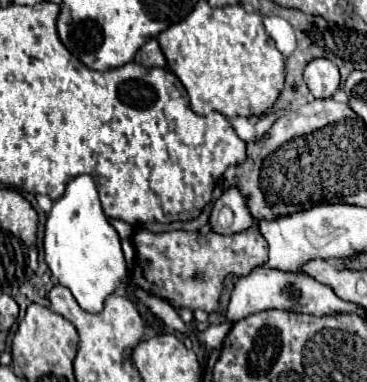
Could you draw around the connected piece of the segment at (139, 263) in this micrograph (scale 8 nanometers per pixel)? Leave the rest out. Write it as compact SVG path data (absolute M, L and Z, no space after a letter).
M138 229L132 235L132 245L136 251L134 265L130 267L126 295L138 305L138 311L144 319L148 319L150 311L140 305L134 295L136 289L144 289L150 295L166 299L174 309L204 309L212 313L218 307L218 297L222 291L222 283L226 275L248 275L256 267L266 265L264 257L268 255L268 247L264 237L256 233L256 229L248 229L236 235L216 235L214 231L200 235L198 231L166 231L152 233L148 229Z

